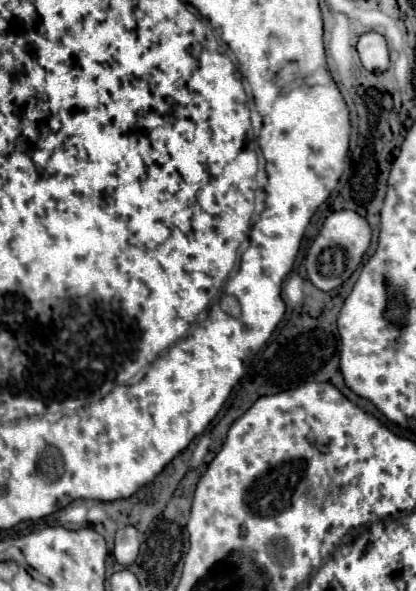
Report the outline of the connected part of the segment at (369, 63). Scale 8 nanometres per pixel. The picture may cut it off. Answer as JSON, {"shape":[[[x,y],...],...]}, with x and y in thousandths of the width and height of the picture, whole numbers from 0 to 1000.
{"shape":[[[885,52],[880,59],[865,59],[856,86],[865,93],[865,103],[875,117],[889,124],[923,124],[938,113],[938,96],[933,96],[933,80],[928,66],[899,52]]]}

